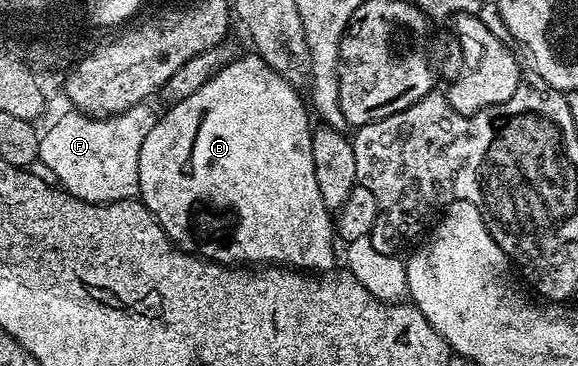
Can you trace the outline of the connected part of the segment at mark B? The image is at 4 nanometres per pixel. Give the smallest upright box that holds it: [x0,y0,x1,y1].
[138,52,337,272]

